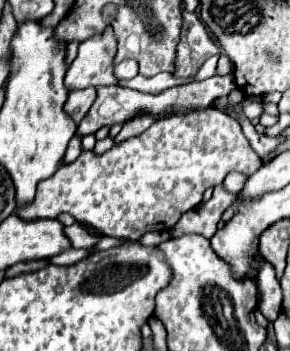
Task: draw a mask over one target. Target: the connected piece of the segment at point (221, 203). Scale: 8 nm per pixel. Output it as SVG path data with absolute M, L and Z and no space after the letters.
M218 185L208 203L202 203L196 209L182 215L182 219L172 229L172 237L180 237L186 233L198 233L198 235L210 239L218 231L218 221L222 219L222 213L234 201L236 201L236 197L230 195L222 185Z

